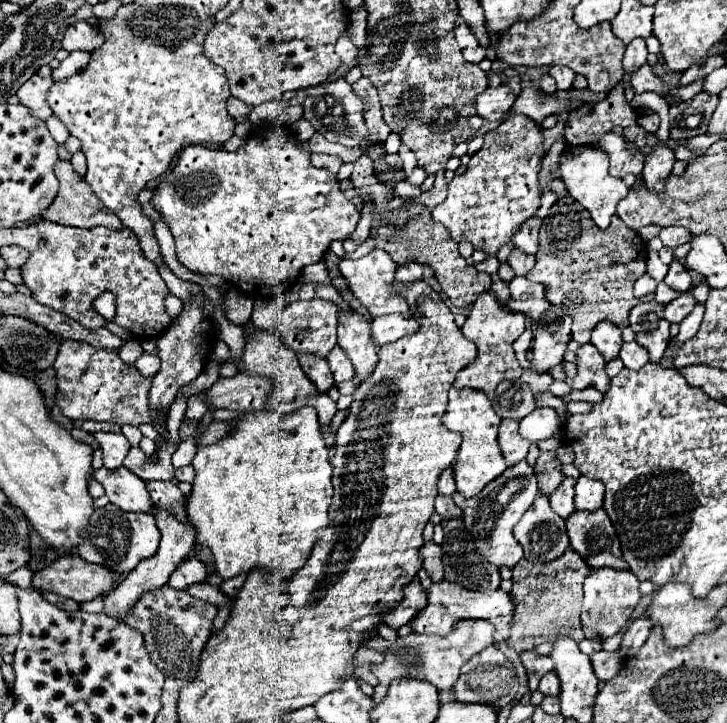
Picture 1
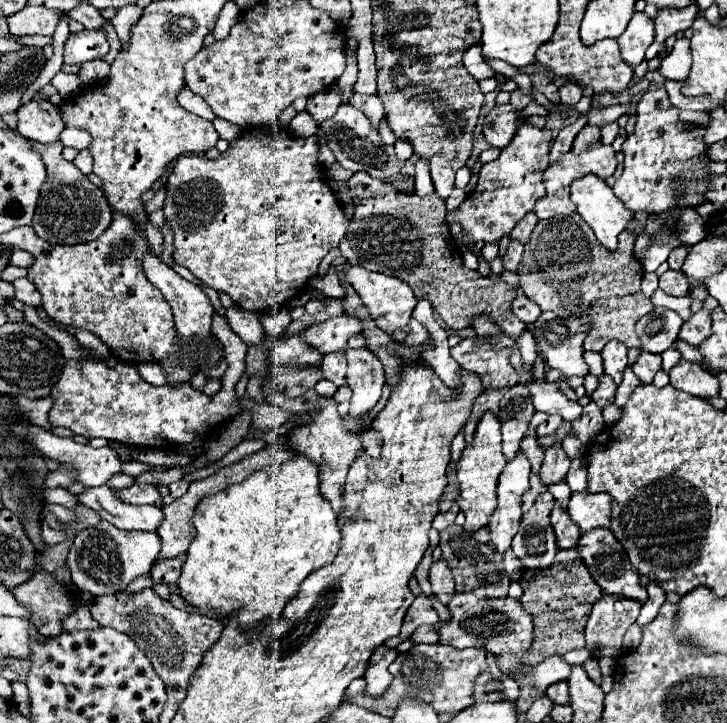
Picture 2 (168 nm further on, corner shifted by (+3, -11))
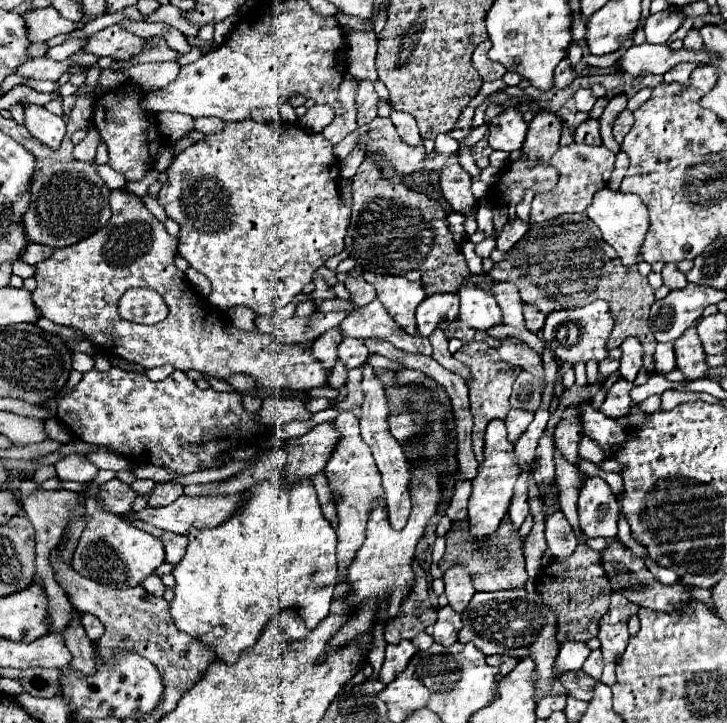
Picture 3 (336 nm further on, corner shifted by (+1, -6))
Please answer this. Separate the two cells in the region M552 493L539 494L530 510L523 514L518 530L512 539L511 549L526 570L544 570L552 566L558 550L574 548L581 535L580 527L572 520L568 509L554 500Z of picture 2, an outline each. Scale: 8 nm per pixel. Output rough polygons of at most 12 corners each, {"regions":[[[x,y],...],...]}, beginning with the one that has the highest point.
{"regions":[[[539,494],[523,514],[512,552],[526,570],[550,568],[560,550],[554,499]],[[557,501],[551,523],[560,549],[578,544],[580,527]]]}

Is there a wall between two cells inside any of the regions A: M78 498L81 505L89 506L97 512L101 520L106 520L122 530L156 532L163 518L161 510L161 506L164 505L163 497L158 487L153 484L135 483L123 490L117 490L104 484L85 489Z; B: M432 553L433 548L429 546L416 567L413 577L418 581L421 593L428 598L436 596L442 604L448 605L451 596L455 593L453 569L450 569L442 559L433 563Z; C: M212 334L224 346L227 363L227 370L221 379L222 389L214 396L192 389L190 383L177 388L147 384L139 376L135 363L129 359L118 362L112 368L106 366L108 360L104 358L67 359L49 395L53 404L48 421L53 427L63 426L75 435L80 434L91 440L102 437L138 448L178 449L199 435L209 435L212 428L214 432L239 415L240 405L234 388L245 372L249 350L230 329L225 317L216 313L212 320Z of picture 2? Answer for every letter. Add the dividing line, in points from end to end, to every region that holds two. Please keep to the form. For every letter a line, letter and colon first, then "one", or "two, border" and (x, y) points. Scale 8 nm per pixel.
A: two, border (119, 490), (119, 497), (126, 502), (152, 504), (160, 507)
B: two, border (432, 562), (427, 575), (431, 590), (436, 595)
C: one

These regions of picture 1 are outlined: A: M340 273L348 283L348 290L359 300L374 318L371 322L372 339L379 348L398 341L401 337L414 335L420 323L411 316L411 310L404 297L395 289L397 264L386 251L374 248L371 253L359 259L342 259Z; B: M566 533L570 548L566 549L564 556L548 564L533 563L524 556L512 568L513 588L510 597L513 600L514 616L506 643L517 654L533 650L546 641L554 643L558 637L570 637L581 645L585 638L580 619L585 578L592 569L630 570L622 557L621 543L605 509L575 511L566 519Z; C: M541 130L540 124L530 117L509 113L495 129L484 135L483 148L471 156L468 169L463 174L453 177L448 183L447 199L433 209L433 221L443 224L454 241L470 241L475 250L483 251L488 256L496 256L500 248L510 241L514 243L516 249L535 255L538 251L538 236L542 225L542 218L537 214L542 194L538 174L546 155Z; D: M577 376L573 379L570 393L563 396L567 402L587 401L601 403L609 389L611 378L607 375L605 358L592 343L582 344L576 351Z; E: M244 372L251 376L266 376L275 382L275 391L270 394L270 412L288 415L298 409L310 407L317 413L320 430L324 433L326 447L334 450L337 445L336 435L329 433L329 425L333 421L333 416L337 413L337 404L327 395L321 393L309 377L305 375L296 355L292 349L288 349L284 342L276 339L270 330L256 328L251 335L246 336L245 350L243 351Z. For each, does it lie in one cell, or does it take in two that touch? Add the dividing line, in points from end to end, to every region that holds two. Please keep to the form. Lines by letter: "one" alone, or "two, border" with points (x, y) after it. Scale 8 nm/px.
A: two, border (410, 316), (406, 317), (399, 313), (389, 313), (374, 318)
B: two, border (570, 548), (581, 558), (592, 568)
C: two, border (536, 214), (529, 216), (514, 231), (511, 237), (512, 240)
D: two, border (571, 389), (584, 389), (588, 386), (594, 387), (603, 394)
E: one

